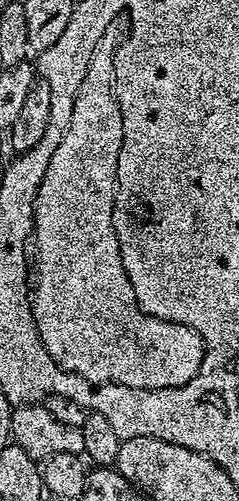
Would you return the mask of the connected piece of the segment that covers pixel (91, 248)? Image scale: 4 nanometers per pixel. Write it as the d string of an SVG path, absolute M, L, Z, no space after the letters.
M112 30L104 32L102 38L94 46L92 56L88 60L86 78L82 78L82 82L78 86L78 94L72 99L72 114L68 120L68 129L66 129L64 137L58 144L58 150L50 153L46 174L40 179L40 189L36 195L36 218L34 221L34 287L30 292L32 313L36 319L36 329L46 346L46 350L62 365L65 372L82 374L82 378L86 378L95 384L121 384L131 388L177 388L186 382L190 382L190 378L194 378L194 374L198 374L204 357L204 339L190 326L170 320L159 320L148 315L142 307L141 301L137 300L134 294L134 286L122 264L122 250L118 246L118 234L114 230L114 206L116 205L116 185L120 175L120 151L122 150L122 138L124 137L124 119L119 114L102 116L101 88L102 86L115 89L118 84L116 79L118 36L115 36L114 33L115 31Z

